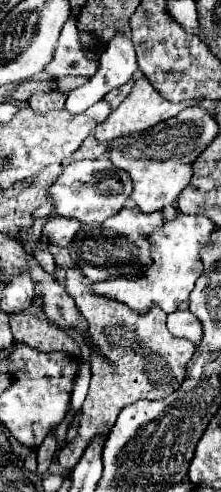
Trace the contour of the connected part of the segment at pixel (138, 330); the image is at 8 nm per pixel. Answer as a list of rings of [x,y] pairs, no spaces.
[[[78,267],[66,269],[66,291],[76,301],[78,311],[86,317],[94,345],[108,355],[112,365],[92,353],[92,379],[86,401],[80,409],[78,437],[72,443],[66,443],[58,453],[58,463],[66,469],[72,469],[78,463],[78,457],[82,457],[92,437],[110,431],[118,413],[126,405],[138,399],[164,399],[176,391],[186,377],[186,363],[194,355],[194,343],[188,339],[176,339],[168,331],[166,313],[162,309],[154,307],[140,315],[114,299],[94,295],[90,285],[92,283],[84,279]]]

